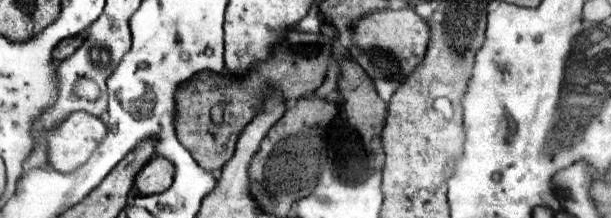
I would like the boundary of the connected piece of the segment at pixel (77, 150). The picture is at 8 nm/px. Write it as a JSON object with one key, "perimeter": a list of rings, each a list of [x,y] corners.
{"perimeter":[[[86,111],[72,113],[64,123],[46,135],[48,161],[60,173],[72,173],[96,151],[104,139],[106,125]]]}

